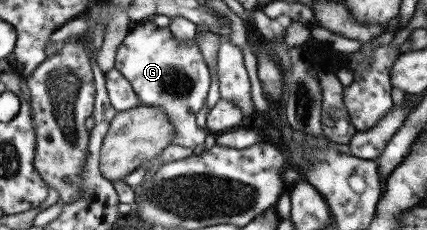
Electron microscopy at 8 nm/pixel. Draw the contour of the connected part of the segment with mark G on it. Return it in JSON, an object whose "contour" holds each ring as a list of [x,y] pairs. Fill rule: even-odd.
{"contour":[[[170,18],[170,24],[167,28],[156,28],[150,21],[143,21],[135,24],[129,29],[128,34],[120,41],[115,52],[115,60],[113,68],[128,82],[136,97],[138,104],[146,106],[158,106],[164,115],[168,117],[168,121],[174,127],[174,138],[170,140],[170,144],[178,144],[186,148],[193,148],[204,142],[207,135],[206,130],[198,128],[194,122],[196,113],[202,106],[206,92],[208,92],[209,73],[200,51],[194,41],[196,28],[193,22],[186,18]]]}

